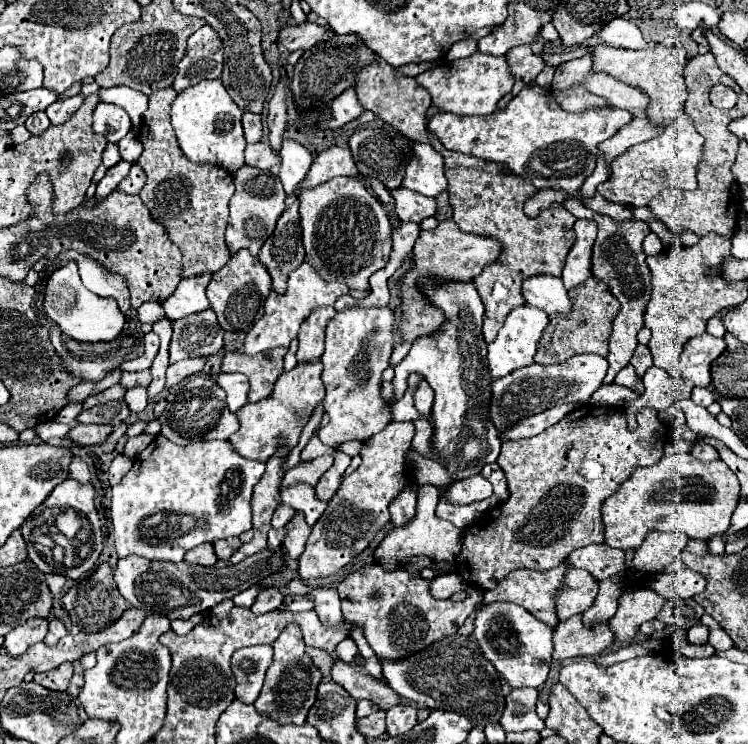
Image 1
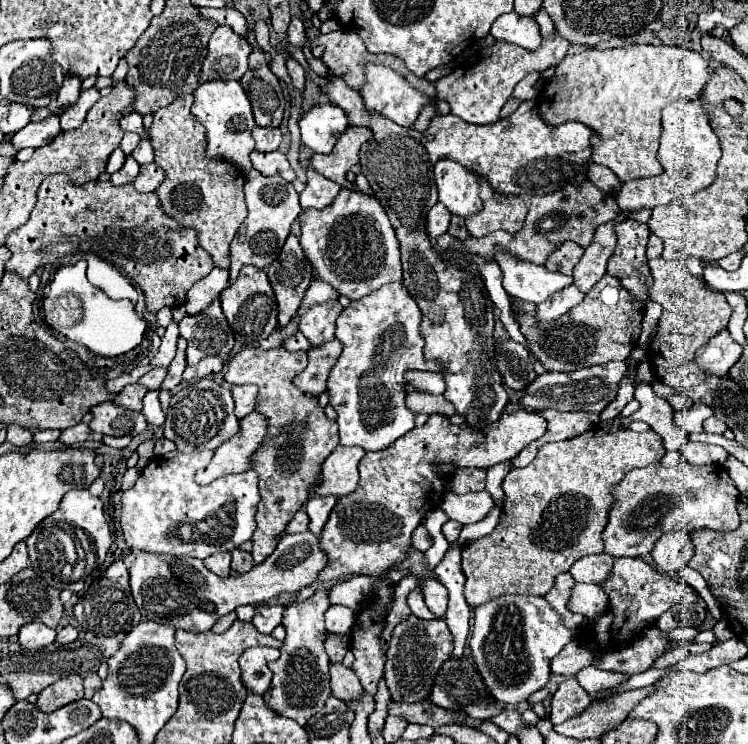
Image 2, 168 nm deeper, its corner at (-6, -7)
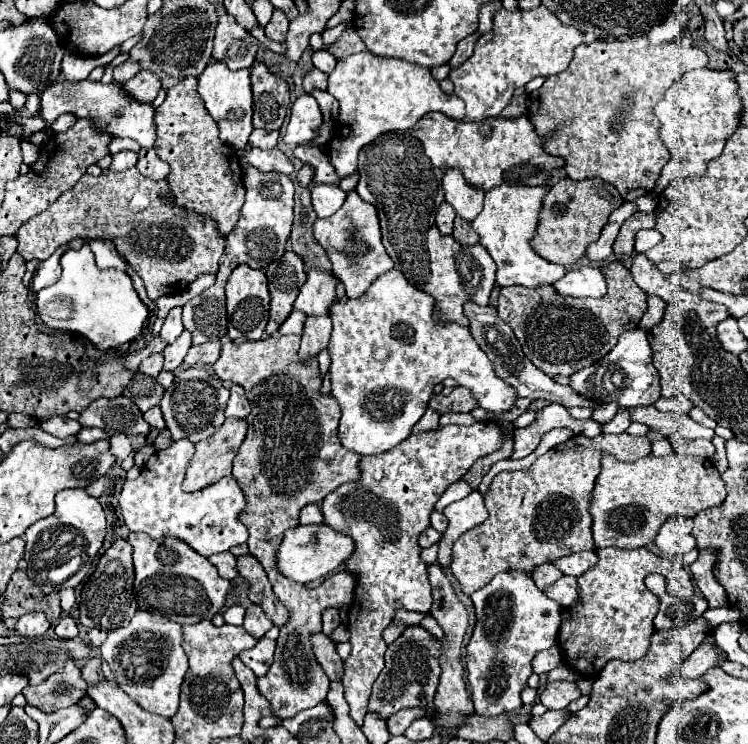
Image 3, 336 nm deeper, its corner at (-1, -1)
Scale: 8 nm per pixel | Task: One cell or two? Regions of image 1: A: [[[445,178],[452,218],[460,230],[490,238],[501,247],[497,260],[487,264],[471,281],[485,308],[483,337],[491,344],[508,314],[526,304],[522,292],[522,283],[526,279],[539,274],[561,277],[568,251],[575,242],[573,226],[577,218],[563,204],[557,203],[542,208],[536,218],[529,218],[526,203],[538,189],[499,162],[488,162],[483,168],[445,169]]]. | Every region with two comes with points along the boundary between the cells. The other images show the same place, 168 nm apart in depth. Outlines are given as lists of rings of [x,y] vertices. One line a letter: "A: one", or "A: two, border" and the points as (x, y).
A: one

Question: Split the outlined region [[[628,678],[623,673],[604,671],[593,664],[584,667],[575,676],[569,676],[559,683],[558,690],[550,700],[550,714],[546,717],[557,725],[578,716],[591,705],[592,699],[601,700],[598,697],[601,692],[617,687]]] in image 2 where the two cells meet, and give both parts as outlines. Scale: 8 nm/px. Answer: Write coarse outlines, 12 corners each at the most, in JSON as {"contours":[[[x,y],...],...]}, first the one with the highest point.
{"contours":[[[593,664],[575,675],[593,700],[629,676],[604,671]],[[575,676],[559,684],[550,700],[553,725],[578,716],[591,705]]]}

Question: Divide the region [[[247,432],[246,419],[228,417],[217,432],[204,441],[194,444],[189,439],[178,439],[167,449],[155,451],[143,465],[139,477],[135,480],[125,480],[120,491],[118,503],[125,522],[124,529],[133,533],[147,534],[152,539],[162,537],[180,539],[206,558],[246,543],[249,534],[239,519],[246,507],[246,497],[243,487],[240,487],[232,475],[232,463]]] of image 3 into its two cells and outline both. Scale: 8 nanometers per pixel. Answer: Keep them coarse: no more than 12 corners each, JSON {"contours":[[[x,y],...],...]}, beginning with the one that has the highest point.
{"contours":[[[228,417],[196,443],[184,491],[200,491],[231,476],[247,432],[246,419]],[[189,439],[155,451],[118,503],[124,529],[209,558],[248,540],[232,474],[184,491]]]}

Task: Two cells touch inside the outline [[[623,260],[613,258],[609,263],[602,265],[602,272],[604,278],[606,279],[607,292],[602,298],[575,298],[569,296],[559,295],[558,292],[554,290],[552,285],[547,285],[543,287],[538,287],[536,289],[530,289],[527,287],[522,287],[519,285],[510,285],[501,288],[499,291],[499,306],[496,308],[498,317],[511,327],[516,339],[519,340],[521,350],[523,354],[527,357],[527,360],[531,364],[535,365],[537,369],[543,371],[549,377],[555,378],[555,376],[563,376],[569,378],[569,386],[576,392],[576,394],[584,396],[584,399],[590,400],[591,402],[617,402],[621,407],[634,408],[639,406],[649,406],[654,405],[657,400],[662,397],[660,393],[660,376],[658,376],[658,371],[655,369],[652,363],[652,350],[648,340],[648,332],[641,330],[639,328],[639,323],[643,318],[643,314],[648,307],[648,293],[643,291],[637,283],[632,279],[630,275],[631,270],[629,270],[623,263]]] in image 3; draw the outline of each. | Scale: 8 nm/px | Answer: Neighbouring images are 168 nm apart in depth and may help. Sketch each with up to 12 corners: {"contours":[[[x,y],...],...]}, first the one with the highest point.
{"contours":[[[623,260],[602,298],[552,285],[499,291],[531,364],[570,377],[639,328],[648,293]],[[648,332],[620,335],[570,375],[576,394],[624,408],[662,395]]]}

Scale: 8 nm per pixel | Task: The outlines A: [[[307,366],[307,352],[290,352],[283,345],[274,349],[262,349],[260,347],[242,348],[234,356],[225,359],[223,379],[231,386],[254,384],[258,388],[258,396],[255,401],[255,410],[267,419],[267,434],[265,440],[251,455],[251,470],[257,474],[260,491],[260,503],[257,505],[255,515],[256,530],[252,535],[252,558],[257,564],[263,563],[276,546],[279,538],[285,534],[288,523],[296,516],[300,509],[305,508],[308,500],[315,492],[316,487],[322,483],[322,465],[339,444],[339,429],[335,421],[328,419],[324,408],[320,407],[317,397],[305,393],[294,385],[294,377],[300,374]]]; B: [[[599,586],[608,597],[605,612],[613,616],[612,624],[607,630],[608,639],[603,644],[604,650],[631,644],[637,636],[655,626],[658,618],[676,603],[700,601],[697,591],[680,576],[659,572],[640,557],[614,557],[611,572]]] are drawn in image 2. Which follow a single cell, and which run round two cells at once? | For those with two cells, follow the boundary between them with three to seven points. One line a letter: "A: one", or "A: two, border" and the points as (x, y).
A: one
B: one

